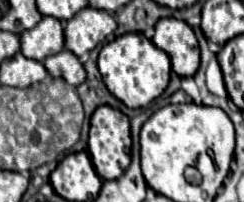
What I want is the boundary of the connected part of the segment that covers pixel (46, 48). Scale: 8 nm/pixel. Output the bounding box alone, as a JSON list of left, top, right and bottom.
[19,17,65,61]

